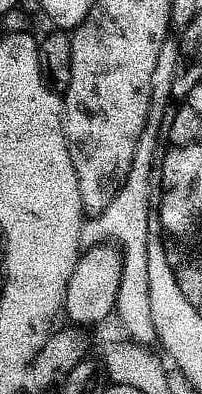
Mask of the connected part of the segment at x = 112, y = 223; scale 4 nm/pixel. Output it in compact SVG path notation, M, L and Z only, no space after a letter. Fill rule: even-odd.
M169 39L162 48L157 69L153 73L153 95L151 96L151 111L145 131L141 135L141 143L137 147L137 155L133 167L127 176L127 182L121 187L117 199L105 209L101 215L84 220L82 244L87 247L109 245L118 247L123 254L123 278L117 306L117 321L127 328L126 336L132 342L151 347L156 344L155 324L151 310L149 295L149 219L153 212L151 199L151 176L160 154L159 143L164 126L167 123L172 103L173 87L176 85L176 75L179 73L181 57L176 40Z

